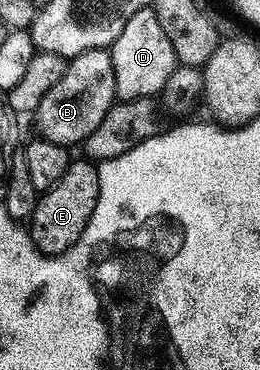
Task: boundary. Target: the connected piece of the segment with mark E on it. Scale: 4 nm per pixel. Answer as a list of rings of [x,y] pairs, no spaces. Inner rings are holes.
[[[69,160],[66,171],[54,187],[43,190],[36,198],[36,206],[31,217],[27,218],[26,228],[32,237],[32,243],[40,254],[46,257],[62,255],[86,231],[86,223],[90,223],[90,215],[94,215],[94,207],[98,203],[98,168],[91,160]]]

